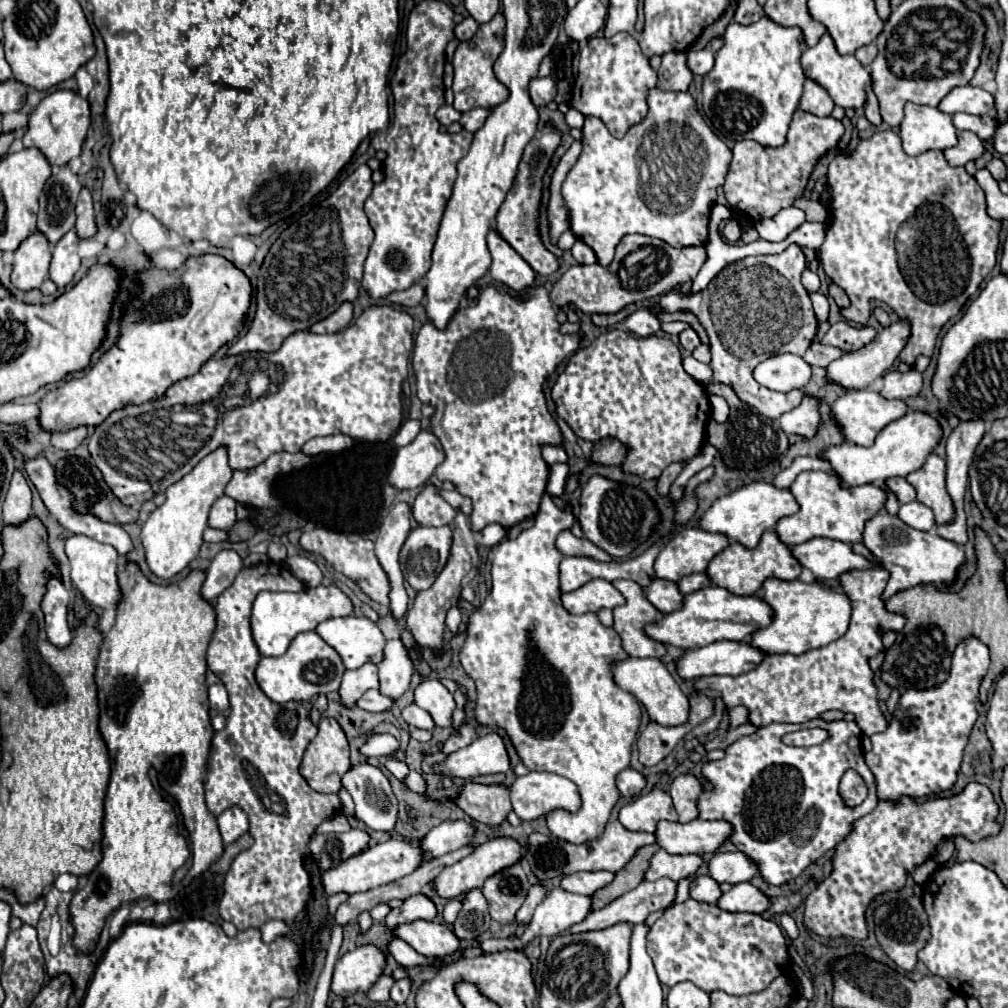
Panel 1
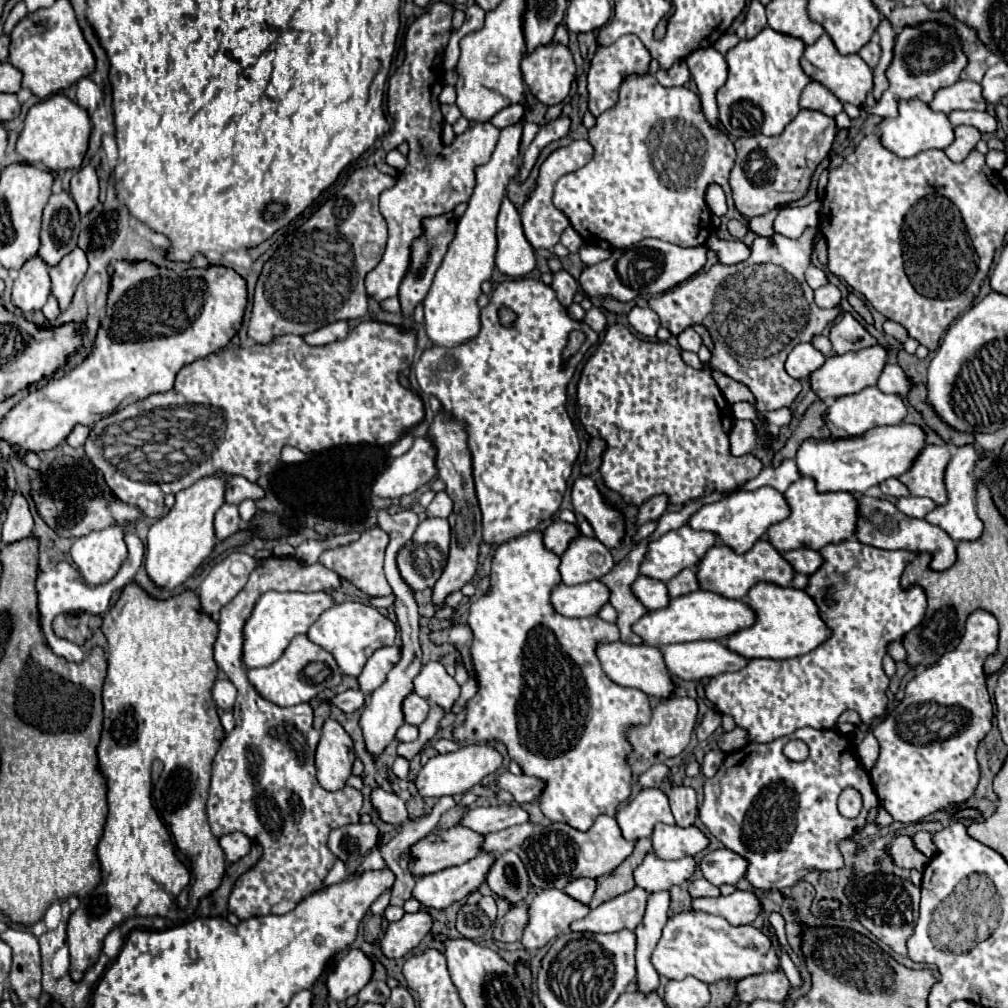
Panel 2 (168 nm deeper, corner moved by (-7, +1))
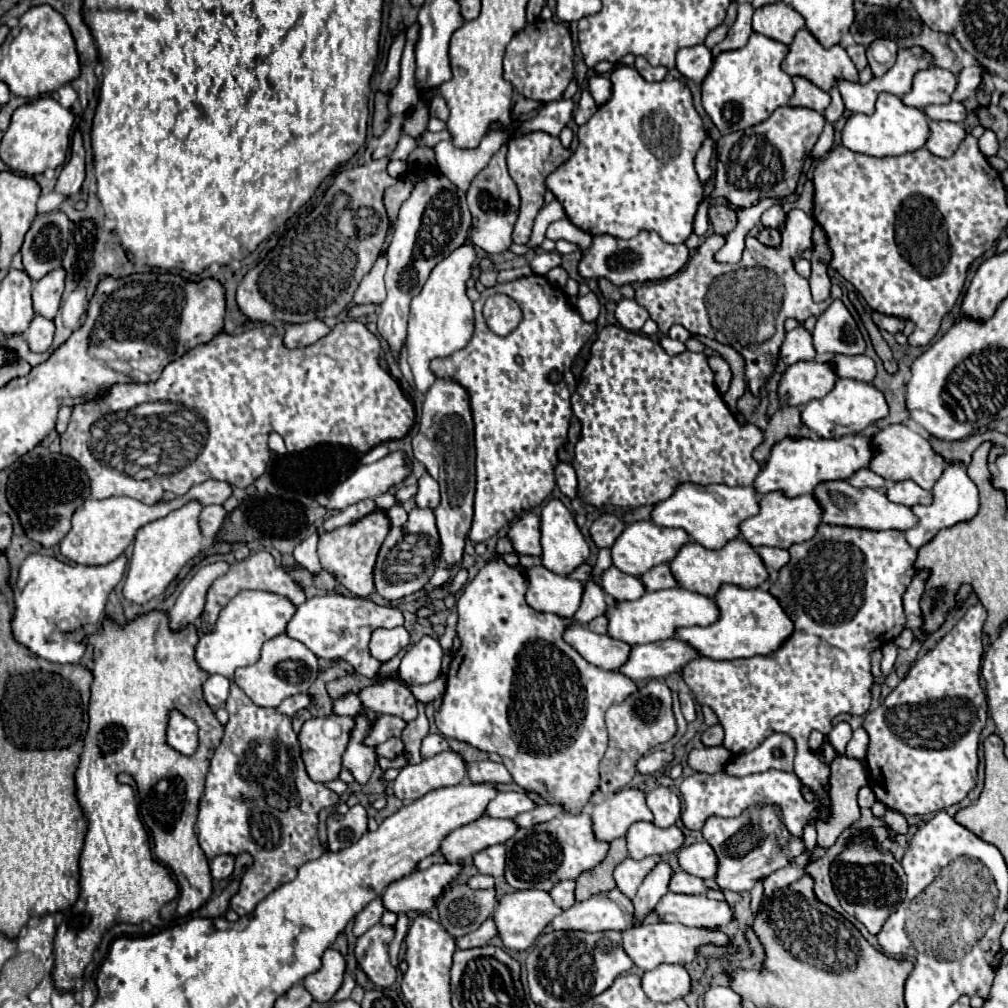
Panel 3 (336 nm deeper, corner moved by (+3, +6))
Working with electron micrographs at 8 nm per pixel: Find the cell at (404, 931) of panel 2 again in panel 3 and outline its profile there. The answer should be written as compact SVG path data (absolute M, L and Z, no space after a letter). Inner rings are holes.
M377 923L365 935L361 935L355 945L359 969L377 987L391 987L397 979L397 971L389 963L389 945L393 941L393 935L393 927Z

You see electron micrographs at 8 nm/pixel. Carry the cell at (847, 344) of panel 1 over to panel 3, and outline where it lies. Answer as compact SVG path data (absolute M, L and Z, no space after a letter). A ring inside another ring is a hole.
M833 301L831 307L817 319L813 329L813 347L819 355L823 353L843 353L859 355L865 353L865 339L847 311L843 301Z

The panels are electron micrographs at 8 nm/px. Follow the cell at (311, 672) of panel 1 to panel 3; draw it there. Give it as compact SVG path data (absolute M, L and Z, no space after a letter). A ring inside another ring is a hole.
M277 635L263 643L261 659L255 665L247 665L235 671L233 681L255 705L277 707L283 699L305 693L309 685L315 681L317 673L319 673L319 663L313 651L309 651L303 643L287 635Z

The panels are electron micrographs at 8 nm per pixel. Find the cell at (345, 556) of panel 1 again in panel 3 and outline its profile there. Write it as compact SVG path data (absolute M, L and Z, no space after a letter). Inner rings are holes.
M373 511L355 523L321 533L319 543L317 543L317 551L319 551L319 559L321 559L323 569L329 571L335 577L335 581L341 583L343 587L347 587L353 595L367 597L369 593L375 591L373 567L375 567L379 547L381 547L385 535L389 533L389 529L391 529L391 523L389 523L387 513Z

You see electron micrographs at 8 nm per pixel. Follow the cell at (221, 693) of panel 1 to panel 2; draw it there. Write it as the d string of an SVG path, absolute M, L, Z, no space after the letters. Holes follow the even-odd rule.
M217 680L215 686L213 686L213 700L217 704L217 708L221 710L233 710L233 704L235 704L235 686L229 682L229 680Z

